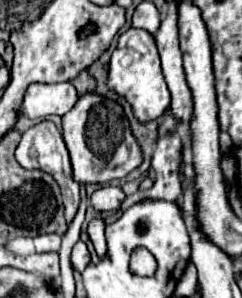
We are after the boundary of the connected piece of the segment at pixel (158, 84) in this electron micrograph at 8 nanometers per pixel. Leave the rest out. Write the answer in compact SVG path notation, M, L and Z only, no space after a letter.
M129 28L125 34L121 34L117 50L113 52L113 58L111 58L109 86L117 94L125 96L131 102L133 114L141 122L159 118L161 112L169 106L169 102L171 102L169 90L167 90L165 78L161 74L161 62L159 62L155 40L153 40L153 36L149 32L137 30L137 28Z

